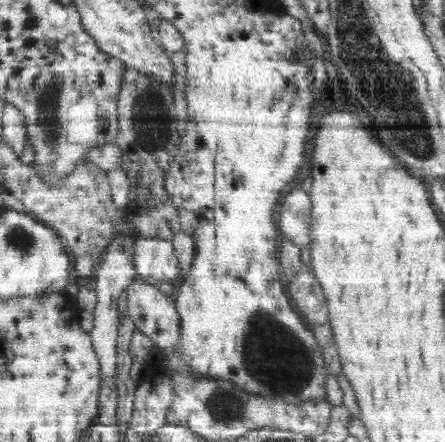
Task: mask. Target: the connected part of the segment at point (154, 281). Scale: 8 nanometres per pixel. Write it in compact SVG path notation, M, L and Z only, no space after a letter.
M134 234L132 266L136 275L146 284L154 286L161 282L177 284L181 279L174 247L170 241L161 238Z

